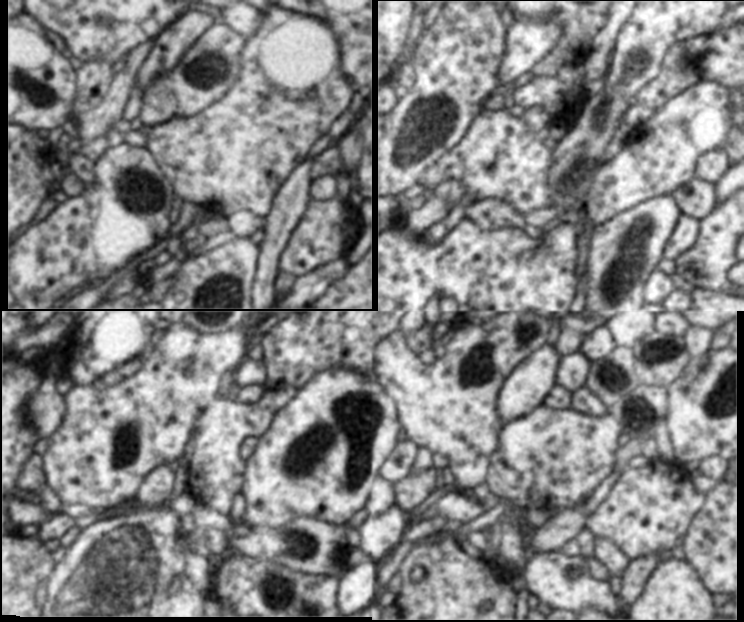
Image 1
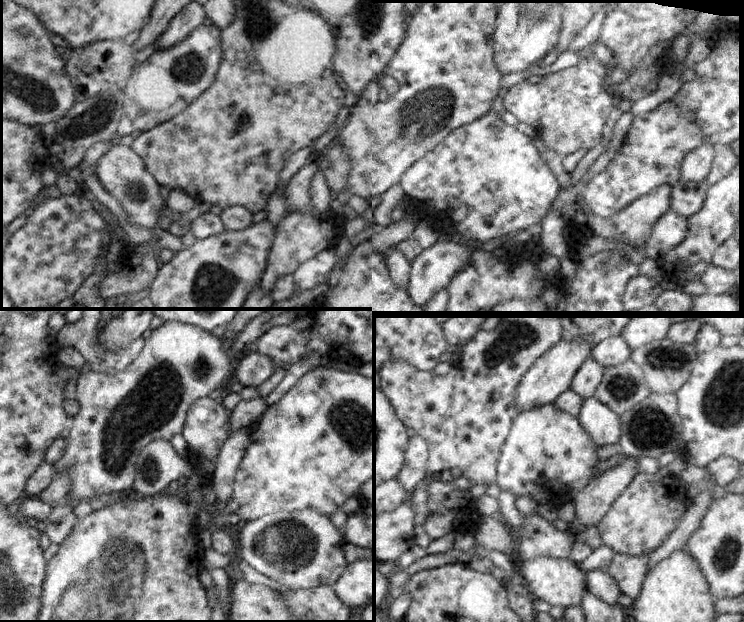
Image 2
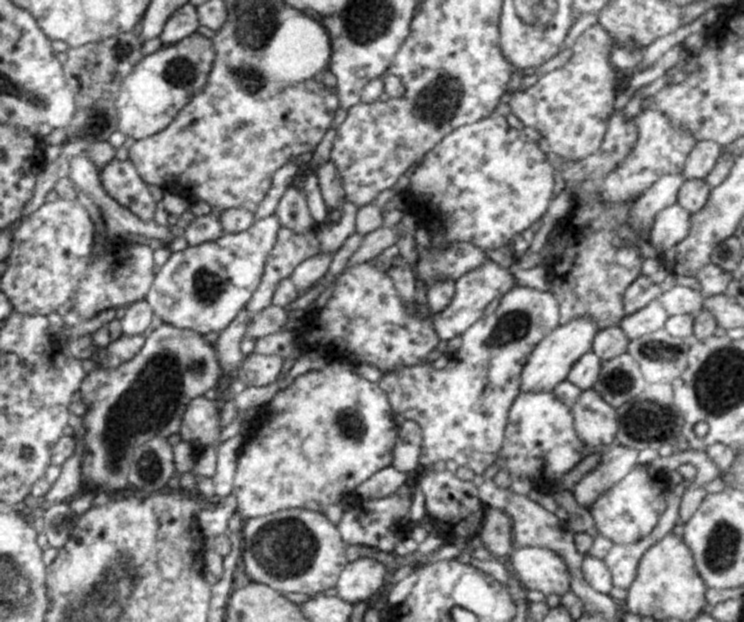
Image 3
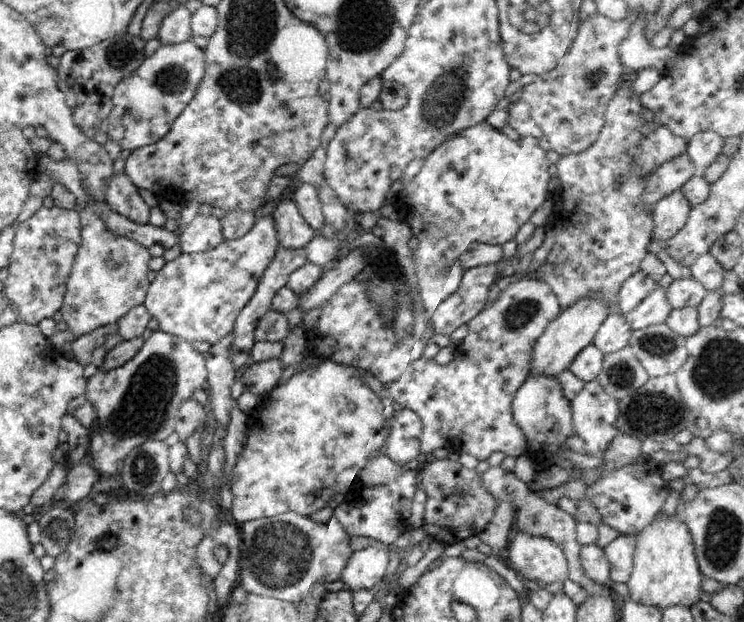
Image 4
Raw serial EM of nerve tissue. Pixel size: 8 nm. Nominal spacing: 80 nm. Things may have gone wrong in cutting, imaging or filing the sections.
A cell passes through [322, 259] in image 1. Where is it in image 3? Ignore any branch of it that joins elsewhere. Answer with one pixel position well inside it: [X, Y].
[291, 249]

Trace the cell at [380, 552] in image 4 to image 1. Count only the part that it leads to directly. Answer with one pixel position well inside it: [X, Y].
[362, 584]

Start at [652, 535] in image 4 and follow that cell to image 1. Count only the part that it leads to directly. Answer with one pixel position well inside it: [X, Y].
[674, 604]

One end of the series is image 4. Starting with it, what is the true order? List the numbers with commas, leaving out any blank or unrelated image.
4, 3, 2, 1

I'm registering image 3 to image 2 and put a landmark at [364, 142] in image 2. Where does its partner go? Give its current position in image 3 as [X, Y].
[362, 146]

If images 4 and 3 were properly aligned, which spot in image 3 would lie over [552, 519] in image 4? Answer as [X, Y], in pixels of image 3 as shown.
[549, 526]

